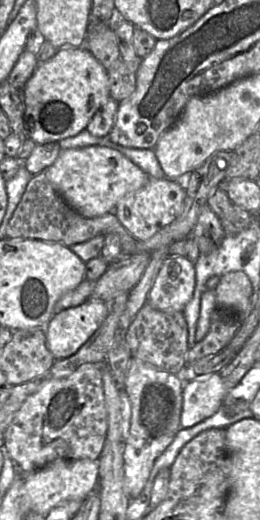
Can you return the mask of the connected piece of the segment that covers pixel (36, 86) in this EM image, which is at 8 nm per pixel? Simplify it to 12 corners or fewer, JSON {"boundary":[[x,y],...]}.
{"boundary":[[85,46],[60,48],[26,82],[26,137],[86,129],[110,97]]}

